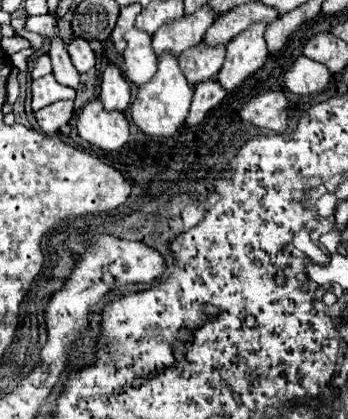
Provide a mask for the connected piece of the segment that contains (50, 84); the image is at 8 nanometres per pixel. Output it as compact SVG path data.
M46 75L42 79L32 81L32 109L34 111L60 99L74 99L74 89L60 85L54 79L54 75Z

